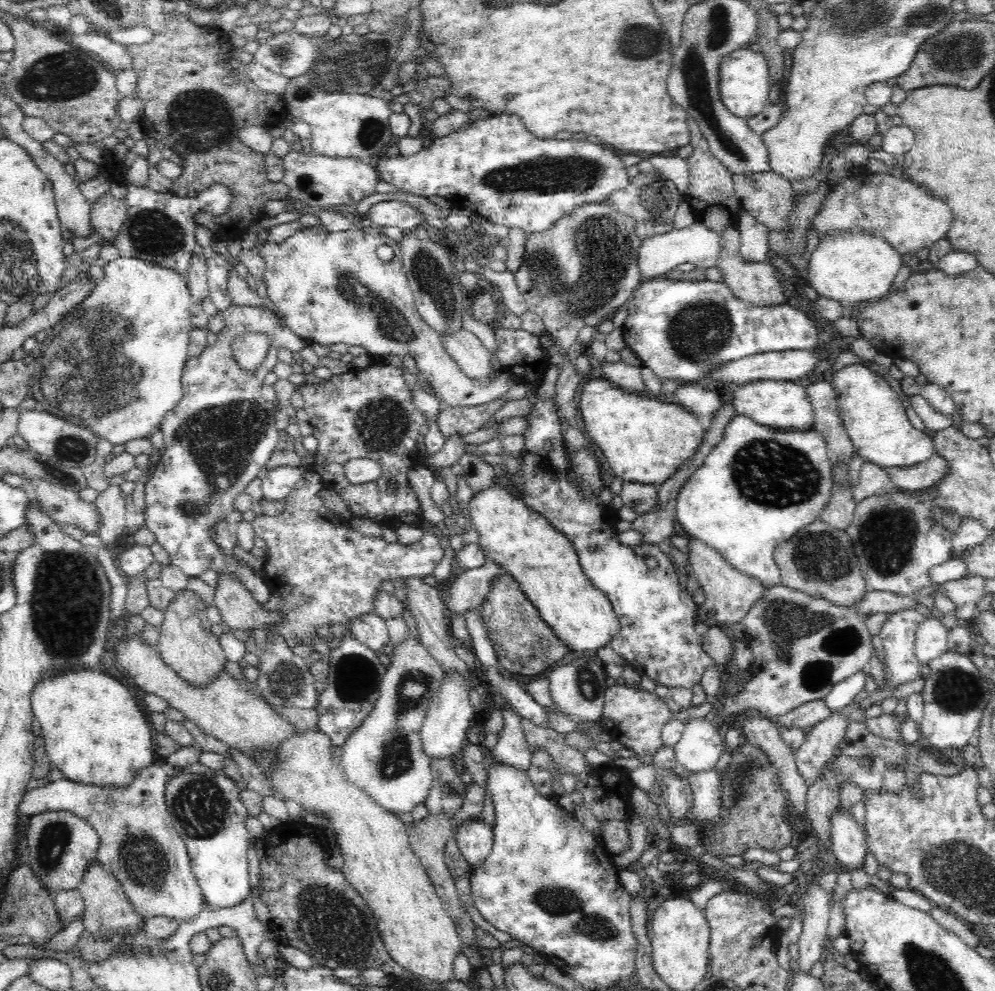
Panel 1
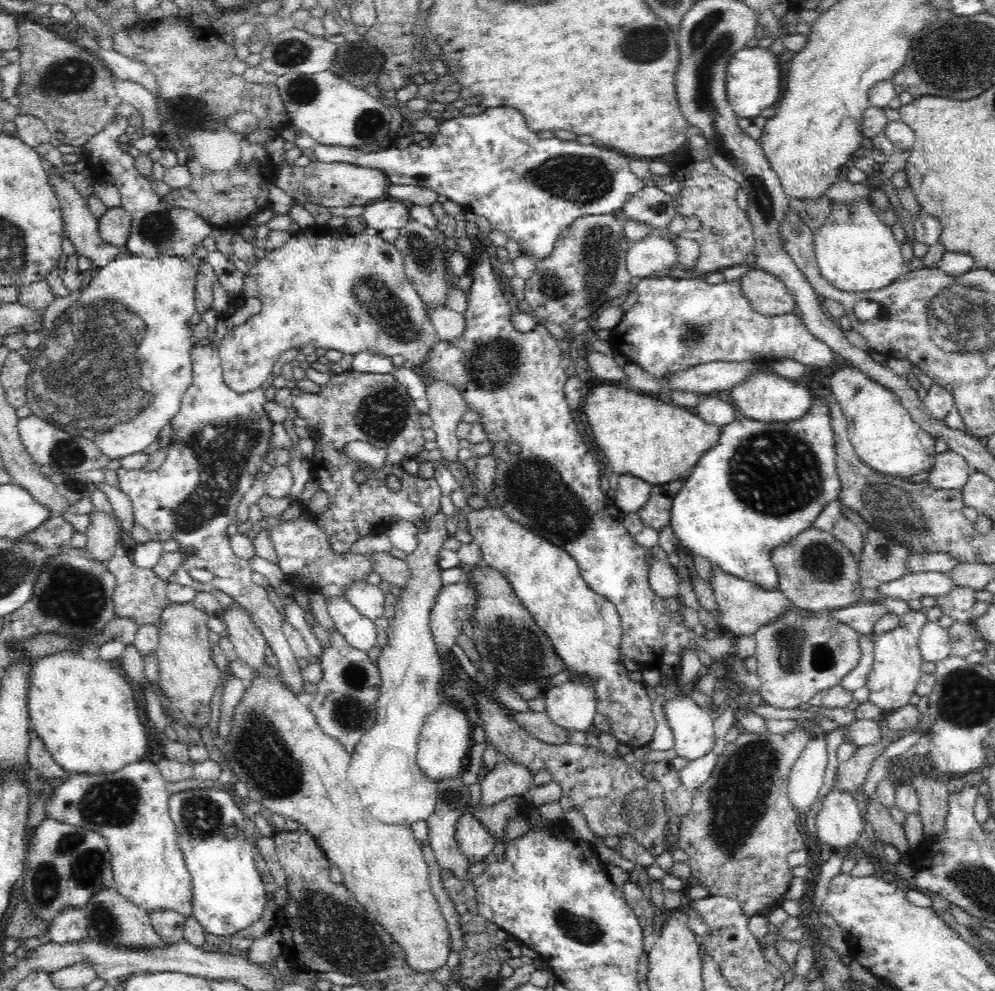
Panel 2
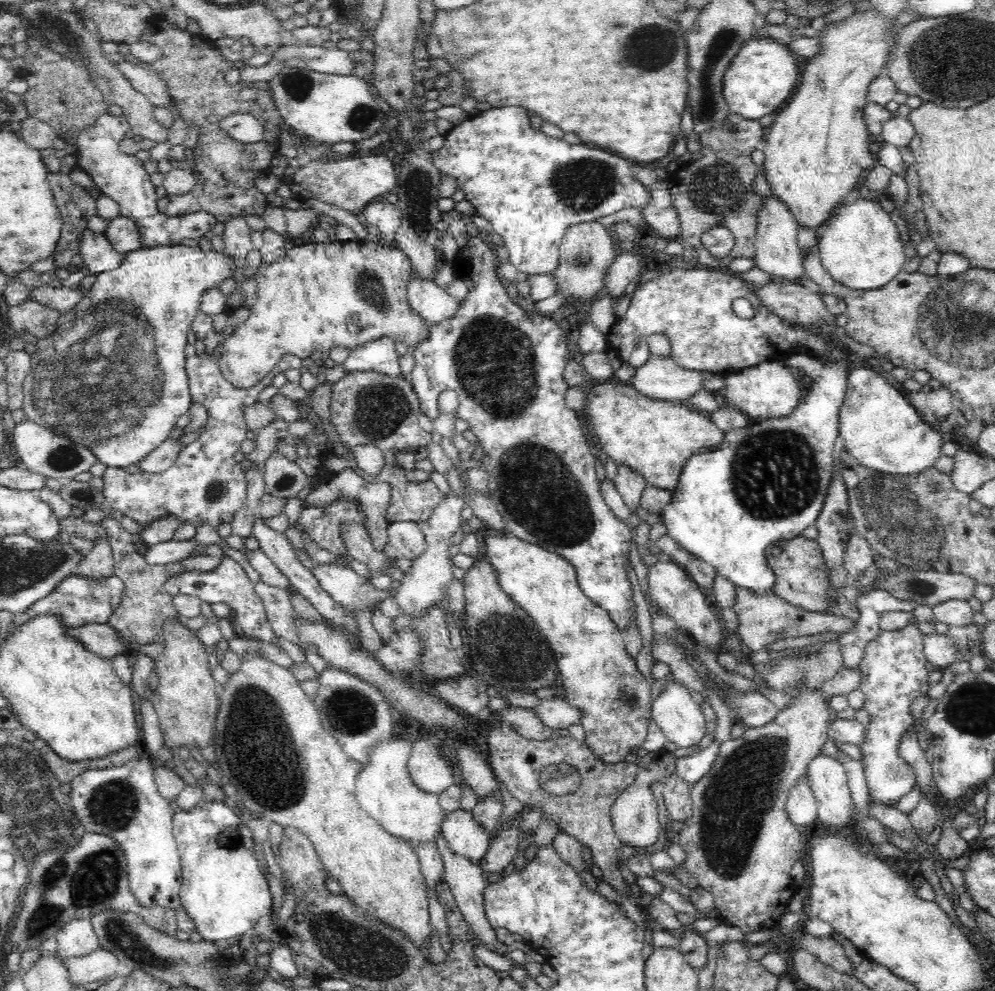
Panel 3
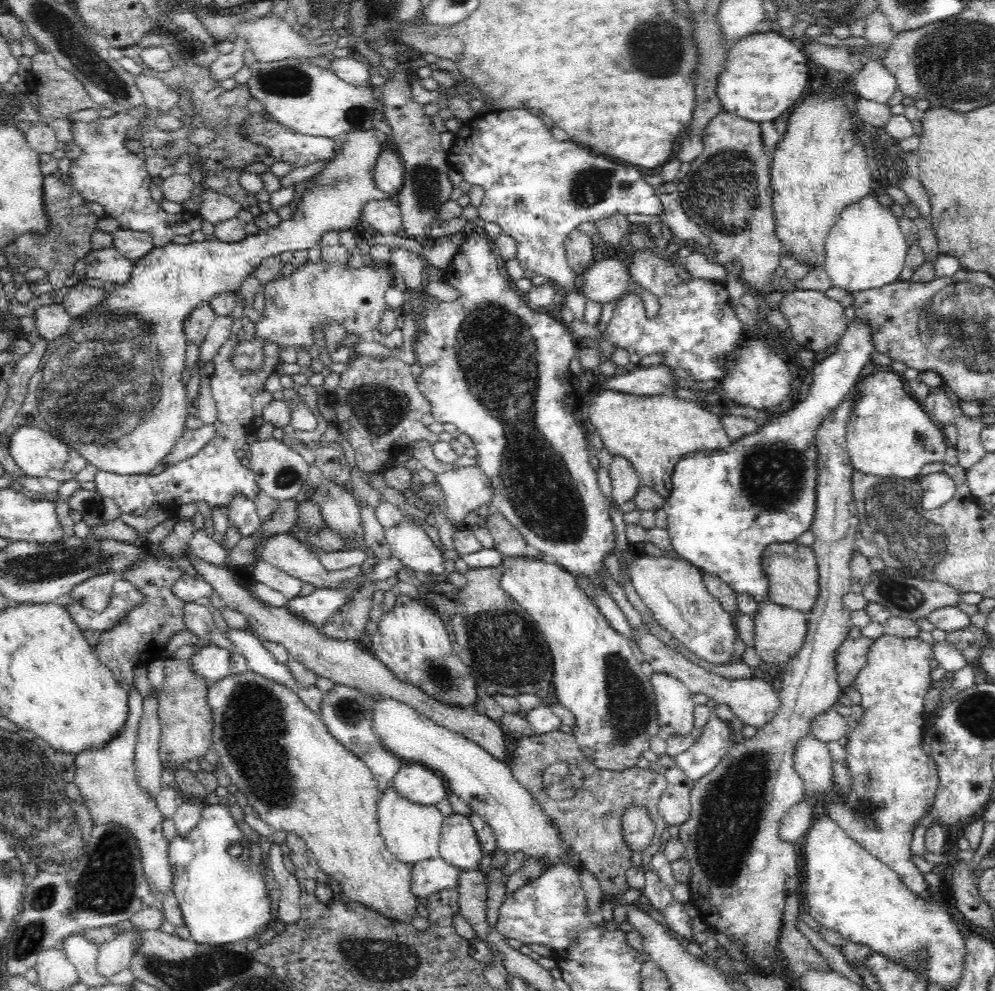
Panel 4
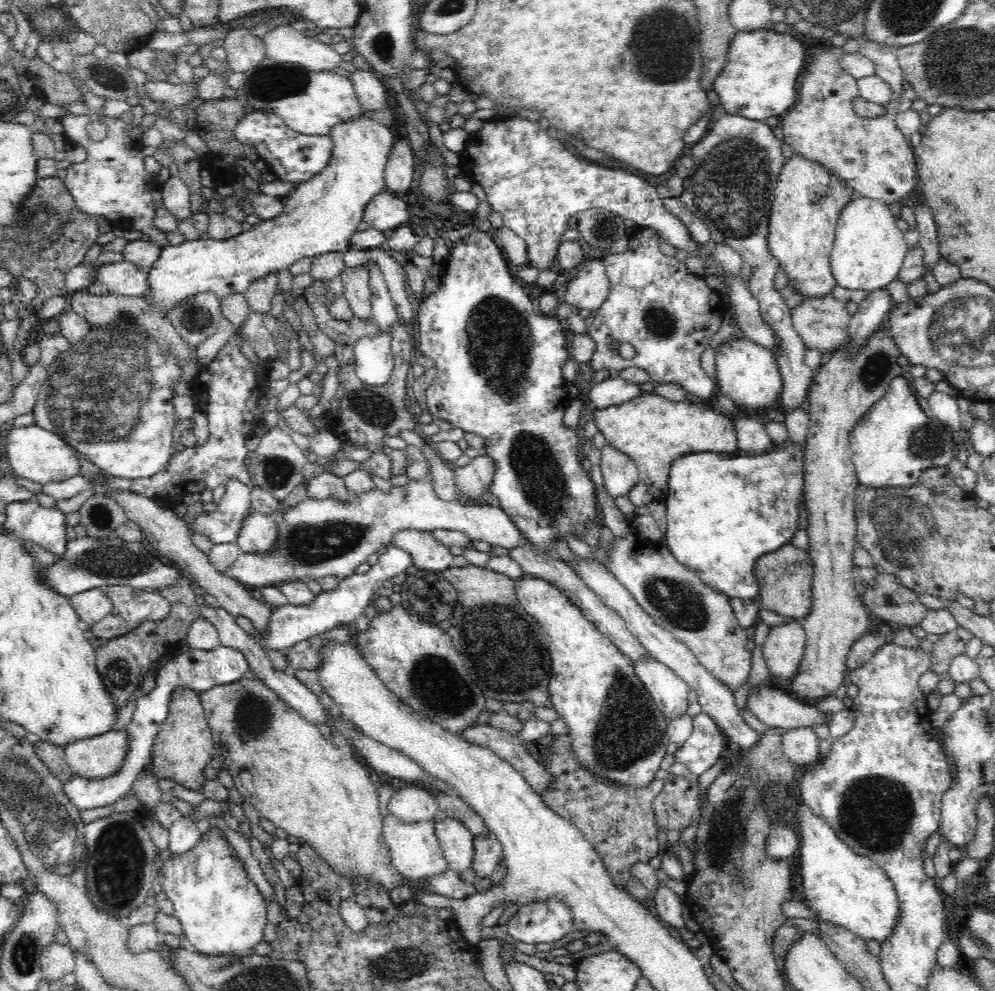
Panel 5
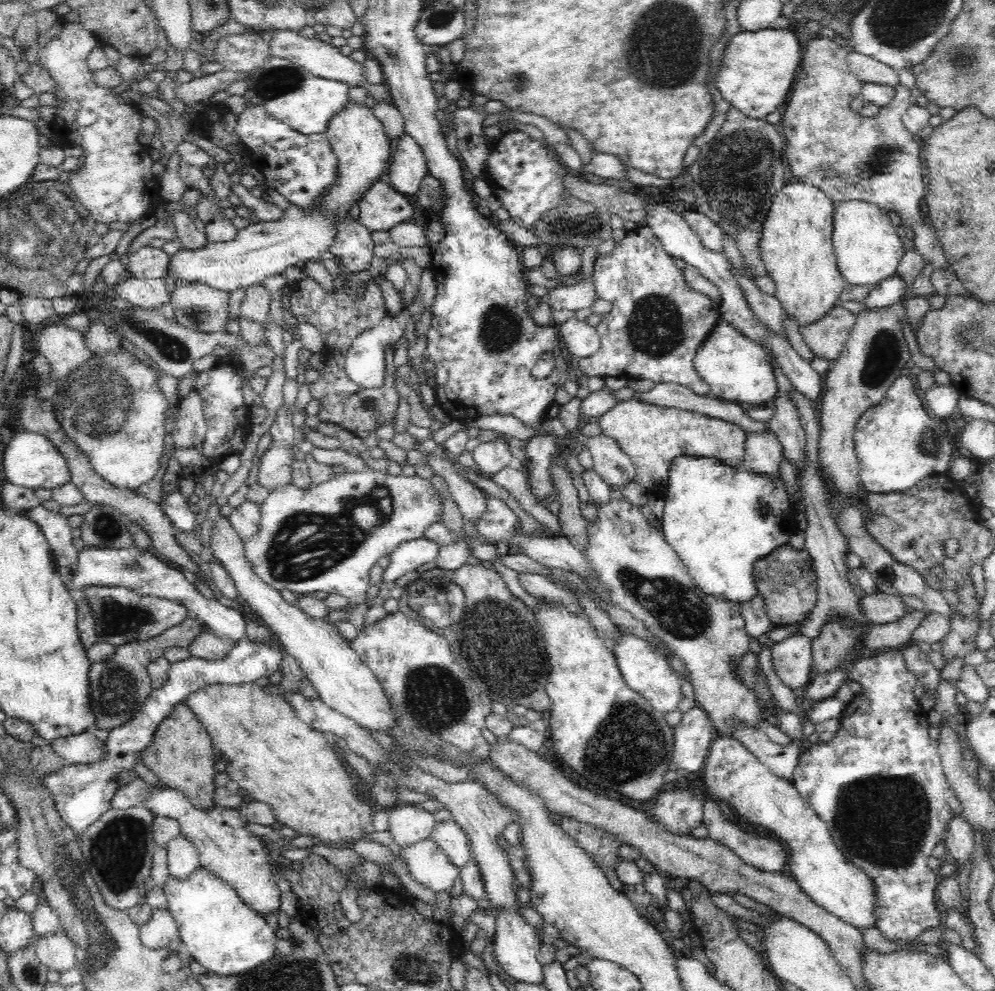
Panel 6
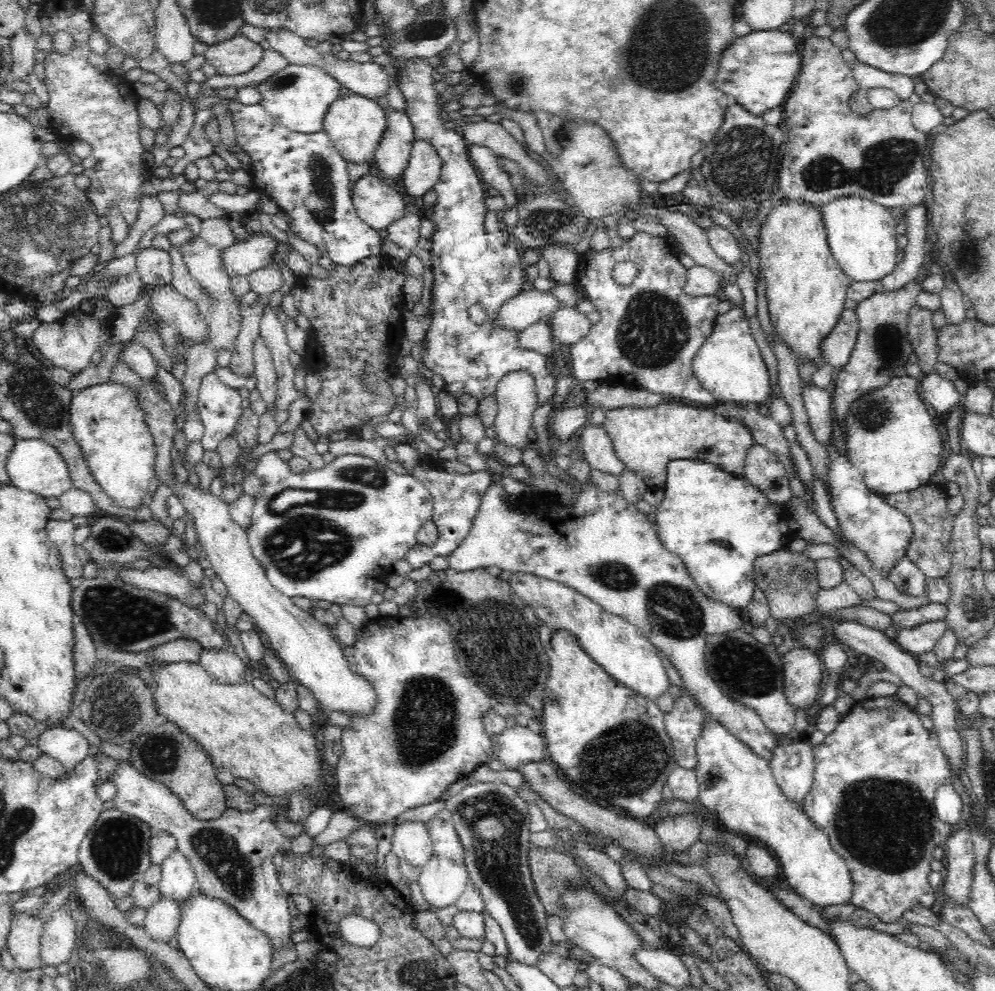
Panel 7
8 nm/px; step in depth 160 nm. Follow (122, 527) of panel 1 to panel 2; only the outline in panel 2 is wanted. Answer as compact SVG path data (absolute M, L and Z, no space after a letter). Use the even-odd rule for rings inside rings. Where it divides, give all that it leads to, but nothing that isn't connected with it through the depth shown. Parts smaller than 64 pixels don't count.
M94 510L89 513L89 516L90 526L85 532L88 541L84 551L92 561L107 564L114 557L118 530L123 530L120 518L114 521L107 517L107 514L98 514Z

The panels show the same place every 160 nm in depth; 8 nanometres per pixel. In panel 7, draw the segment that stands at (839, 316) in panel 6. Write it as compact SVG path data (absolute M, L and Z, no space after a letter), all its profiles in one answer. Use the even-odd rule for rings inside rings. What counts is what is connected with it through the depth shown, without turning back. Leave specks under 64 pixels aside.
M844 309L832 332L822 342L822 353L835 371L842 368L850 358L858 336L858 317L855 310Z

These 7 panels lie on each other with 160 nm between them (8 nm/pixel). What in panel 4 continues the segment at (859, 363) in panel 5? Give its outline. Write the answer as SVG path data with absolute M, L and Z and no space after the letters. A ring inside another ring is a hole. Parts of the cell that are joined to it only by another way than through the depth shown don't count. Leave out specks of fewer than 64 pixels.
M868 359L866 362L866 366L862 368L859 372L859 376L857 382L850 388L850 391L847 392L846 395L843 396L842 402L838 404L838 406L832 408L827 412L826 415L823 416L823 419L819 422L818 427L815 428L815 450L816 450L816 458L815 458L815 472L817 473L816 478L818 478L818 487L815 488L815 518L811 527L811 531L815 535L815 543L812 544L811 549L815 553L817 557L817 566L819 570L819 580L818 580L818 588L819 594L816 602L814 603L813 608L807 614L807 634L805 636L804 642L802 646L797 650L796 656L788 662L788 667L783 673L782 682L780 684L780 690L777 691L779 696L779 709L776 713L776 716L768 722L768 724L759 728L751 738L744 739L740 743L733 742L729 747L729 751L726 753L726 756L722 758L720 764L714 768L714 770L710 771L708 774L705 774L704 777L695 781L694 786L691 790L691 815L690 818L682 825L679 826L679 836L678 838L684 843L684 854L683 858L688 860L691 866L691 879L689 882L690 885L690 894L691 894L691 902L696 906L699 911L700 916L704 918L705 923L715 930L717 934L726 934L726 936L730 936L730 940L732 942L742 942L742 944L746 944L746 956L748 956L748 960L752 960L754 964L756 964L756 968L758 968L758 972L760 974L772 974L775 970L778 969L777 963L775 960L776 954L774 952L774 947L779 942L779 938L781 935L783 918L784 918L784 910L785 910L785 902L786 895L784 895L784 884L786 884L786 880L790 878L790 876L794 876L796 874L796 870L798 870L798 854L796 854L796 846L792 842L786 842L780 839L780 824L782 824L782 819L786 816L788 809L791 806L794 806L796 803L802 801L806 794L804 788L804 781L801 779L801 776L798 774L798 771L795 769L794 763L794 748L795 743L798 742L800 738L803 738L804 735L812 735L810 734L810 722L818 716L818 714L822 714L822 712L833 708L837 704L837 700L841 694L845 692L838 684L837 681L837 667L836 667L836 656L837 650L840 648L842 642L848 639L848 626L850 626L850 612L846 612L848 608L844 606L844 594L848 594L852 588L850 587L850 562L853 558L853 555L856 553L855 549L855 538L857 535L857 527L859 524L859 513L854 506L854 498L852 493L853 486L853 464L850 462L849 454L847 453L847 440L846 433L848 424L850 422L850 418L852 418L852 412L856 410L856 404L858 404L858 400L862 398L862 391L860 391L860 387L856 384L864 384L866 382L866 378L870 378L870 376L874 376L876 372L882 372L882 370L886 370L886 366L882 366L880 364L874 363L872 359Z

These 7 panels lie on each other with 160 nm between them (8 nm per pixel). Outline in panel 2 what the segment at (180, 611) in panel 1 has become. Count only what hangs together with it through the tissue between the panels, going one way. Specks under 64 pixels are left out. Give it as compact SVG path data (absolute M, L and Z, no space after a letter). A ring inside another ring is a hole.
M194 602L186 604L170 603L162 612L159 623L159 643L156 650L157 658L160 658L160 686L166 696L164 708L170 710L170 714L180 720L182 724L192 724L194 728L206 726L210 720L210 700L214 690L222 684L222 674L220 668L212 659L210 651L211 642L208 639L209 614L199 610Z

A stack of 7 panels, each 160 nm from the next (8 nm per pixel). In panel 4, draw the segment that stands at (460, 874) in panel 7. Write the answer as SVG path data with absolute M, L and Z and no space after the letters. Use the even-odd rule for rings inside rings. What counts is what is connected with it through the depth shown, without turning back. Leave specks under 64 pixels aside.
M388 783L383 791L379 791L377 800L377 819L380 834L386 841L388 849L402 864L416 864L421 860L436 858L439 855L441 828L443 824L442 812L436 805L424 807L410 804L394 792L394 785Z

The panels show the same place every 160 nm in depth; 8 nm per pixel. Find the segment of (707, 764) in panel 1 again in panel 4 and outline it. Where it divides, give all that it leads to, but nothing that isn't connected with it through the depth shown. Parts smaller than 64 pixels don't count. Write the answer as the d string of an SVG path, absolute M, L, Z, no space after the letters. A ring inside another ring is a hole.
M654 673L650 675L658 713L660 734L664 737L674 734L695 732L694 707L690 689L670 674Z

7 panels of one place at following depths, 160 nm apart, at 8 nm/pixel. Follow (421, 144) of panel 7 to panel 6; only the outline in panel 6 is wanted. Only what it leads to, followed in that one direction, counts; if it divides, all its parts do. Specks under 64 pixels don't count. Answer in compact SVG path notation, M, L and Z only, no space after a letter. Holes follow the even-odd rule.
M404 134L393 149L387 171L390 184L403 195L413 195L421 188L421 182L429 172L426 156L416 140L408 134Z

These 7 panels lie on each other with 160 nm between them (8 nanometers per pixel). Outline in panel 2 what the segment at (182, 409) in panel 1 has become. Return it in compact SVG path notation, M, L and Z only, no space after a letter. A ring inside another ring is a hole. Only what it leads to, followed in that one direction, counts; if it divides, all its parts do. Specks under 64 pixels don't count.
M243 296L242 298L233 298L231 301L230 308L227 308L224 312L218 314L217 323L215 325L215 337L212 340L212 342L210 342L210 344L208 345L202 346L201 348L193 348L191 350L191 367L193 372L192 382L190 383L189 389L186 390L186 392L184 393L181 402L181 409L171 418L171 421L169 422L169 424L172 425L172 432L171 439L168 440L169 441L168 454L164 463L159 468L153 471L126 470L125 468L118 468L117 469L117 476L119 479L118 488L126 496L128 496L130 501L132 501L135 518L134 521L136 525L140 525L143 528L146 528L146 530L148 530L148 532L150 532L151 534L170 532L170 534L172 535L172 539L177 541L178 544L180 545L178 551L186 555L186 560L182 562L182 568L176 569L174 571L174 574L168 580L169 584L172 584L172 582L174 582L175 584L178 585L190 587L191 589L194 589L195 591L198 592L204 591L211 593L211 590L217 588L218 590L222 590L222 592L228 594L228 596L231 596L231 598L233 598L236 601L236 603L238 603L239 608L242 608L244 613L250 614L250 617L252 621L255 623L255 626L258 626L261 632L263 633L263 636L266 637L267 644L270 645L270 648L272 649L274 656L276 656L278 660L278 670L280 670L282 677L284 677L284 681L288 683L288 687L290 687L292 691L297 691L298 694L304 694L306 696L306 693L304 692L305 680L302 678L302 673L300 672L301 668L298 665L298 662L296 661L297 658L295 657L295 654L293 653L293 650L289 645L288 639L286 638L286 634L284 634L283 632L283 616L280 615L280 612L278 612L276 606L274 606L274 604L268 599L268 595L266 589L264 589L264 585L258 585L257 583L254 583L252 581L251 565L247 560L243 560L242 558L239 558L236 554L234 554L233 549L231 548L229 542L229 538L227 536L227 528L228 526L237 523L236 510L238 510L238 506L245 497L245 494L250 490L255 480L258 478L257 472L262 466L262 462L264 462L265 460L265 455L267 455L270 450L270 441L272 436L271 428L273 424L272 421L270 421L270 418L268 418L268 415L266 415L266 411L264 411L264 404L266 404L266 397L264 397L264 392L266 392L266 389L269 386L272 386L273 380L280 375L281 368L282 366L284 366L284 364L288 362L296 364L301 358L301 354L300 352L298 352L298 349L296 348L288 349L284 354L282 354L282 356L278 357L278 360L275 362L275 365L273 366L273 369L271 370L269 377L266 379L266 382L263 382L258 388L255 388L254 390L251 390L250 392L247 393L240 394L234 392L224 382L223 368L221 365L221 360L218 352L219 344L220 342L222 342L222 339L233 328L236 328L237 326L240 326L242 323L245 323L251 316L254 316L254 314L258 314L260 310L262 310L262 301L260 299L256 299L255 297ZM195 568L206 569L208 570L208 572L212 572L212 574L214 574L214 577L209 582L199 582L198 580L194 580L194 578L190 576L190 570Z

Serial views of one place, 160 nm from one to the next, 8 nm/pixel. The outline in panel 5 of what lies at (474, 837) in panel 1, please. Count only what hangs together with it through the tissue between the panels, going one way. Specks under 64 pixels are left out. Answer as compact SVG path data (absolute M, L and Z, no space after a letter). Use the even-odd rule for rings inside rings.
M446 817L434 822L435 833L444 851L450 870L462 872L470 869L474 856L474 835L458 819Z

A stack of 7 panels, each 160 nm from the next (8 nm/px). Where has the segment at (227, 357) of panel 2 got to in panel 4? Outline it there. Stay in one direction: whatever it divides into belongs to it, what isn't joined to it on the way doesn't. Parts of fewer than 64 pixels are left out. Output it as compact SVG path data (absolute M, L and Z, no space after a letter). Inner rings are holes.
M322 259L318 262L305 262L299 268L295 268L290 276L280 277L276 275L272 282L264 286L264 312L258 321L255 322L257 337L242 341L237 344L234 352L234 365L238 372L250 372L254 367L261 366L263 360L262 346L264 340L271 340L279 347L304 348L309 351L308 347L314 344L314 332L326 324L326 320L335 320L344 325L347 334L358 334L360 337L369 337L369 332L374 328L379 328L380 318L383 310L388 307L384 300L386 292L394 286L392 269L387 264L374 263L373 266L366 264L360 268L353 268L349 262L345 263L328 263Z

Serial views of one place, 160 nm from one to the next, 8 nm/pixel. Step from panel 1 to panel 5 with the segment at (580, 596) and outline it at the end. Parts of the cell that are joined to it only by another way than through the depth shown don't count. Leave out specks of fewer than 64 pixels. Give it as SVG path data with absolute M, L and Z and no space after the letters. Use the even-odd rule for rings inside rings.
M527 575L526 578L516 581L515 595L523 610L543 629L545 643L551 654L549 703L568 724L571 750L580 760L580 765L607 780L618 781L633 788L645 788L655 779L654 772L660 770L665 754L670 751L666 733L668 720L656 708L651 694L643 688L642 681L636 678L633 660L620 652L608 637L602 635L600 630L586 619L580 607L574 605L556 585Z

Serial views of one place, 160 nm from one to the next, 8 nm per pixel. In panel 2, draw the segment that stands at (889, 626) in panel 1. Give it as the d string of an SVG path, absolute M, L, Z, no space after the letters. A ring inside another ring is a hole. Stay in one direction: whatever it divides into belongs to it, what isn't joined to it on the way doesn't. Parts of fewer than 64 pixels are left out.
M911 610L900 616L900 626L874 636L876 648L872 651L872 664L870 671L867 672L865 685L869 690L870 702L880 706L888 718L892 716L890 712L896 712L908 704L920 682L920 666L924 658L919 651L919 636L927 622L926 615Z

